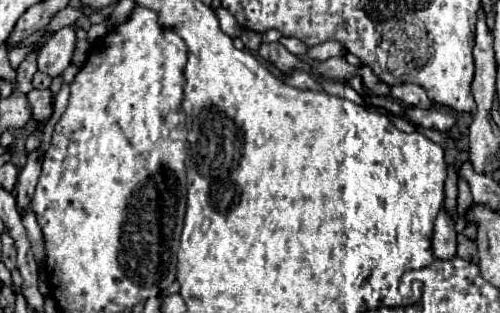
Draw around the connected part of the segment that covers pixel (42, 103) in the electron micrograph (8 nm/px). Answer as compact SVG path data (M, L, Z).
M32 89L28 91L28 103L34 107L34 119L42 123L52 115L54 93L50 89Z

